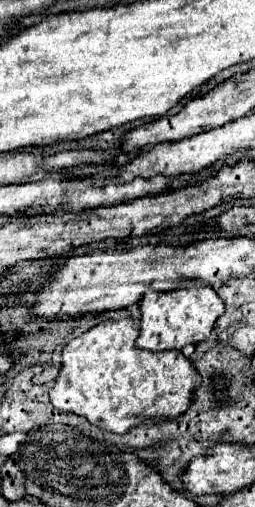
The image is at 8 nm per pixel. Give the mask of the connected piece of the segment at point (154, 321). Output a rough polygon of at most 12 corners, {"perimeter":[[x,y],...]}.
{"perimeter":[[204,281],[144,293],[136,347],[206,341],[224,303]]}

